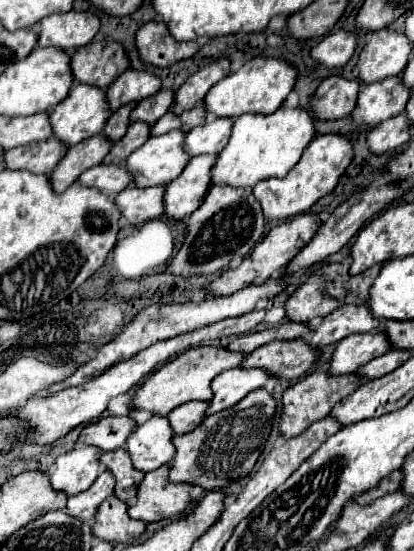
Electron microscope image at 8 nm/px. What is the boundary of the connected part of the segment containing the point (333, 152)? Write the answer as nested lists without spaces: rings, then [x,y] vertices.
[[[328,133],[310,141],[298,165],[284,179],[266,179],[254,187],[254,197],[260,201],[264,217],[268,221],[286,221],[290,217],[306,213],[318,199],[322,199],[336,187],[340,175],[350,165],[352,155],[354,151],[350,141],[340,135]]]

